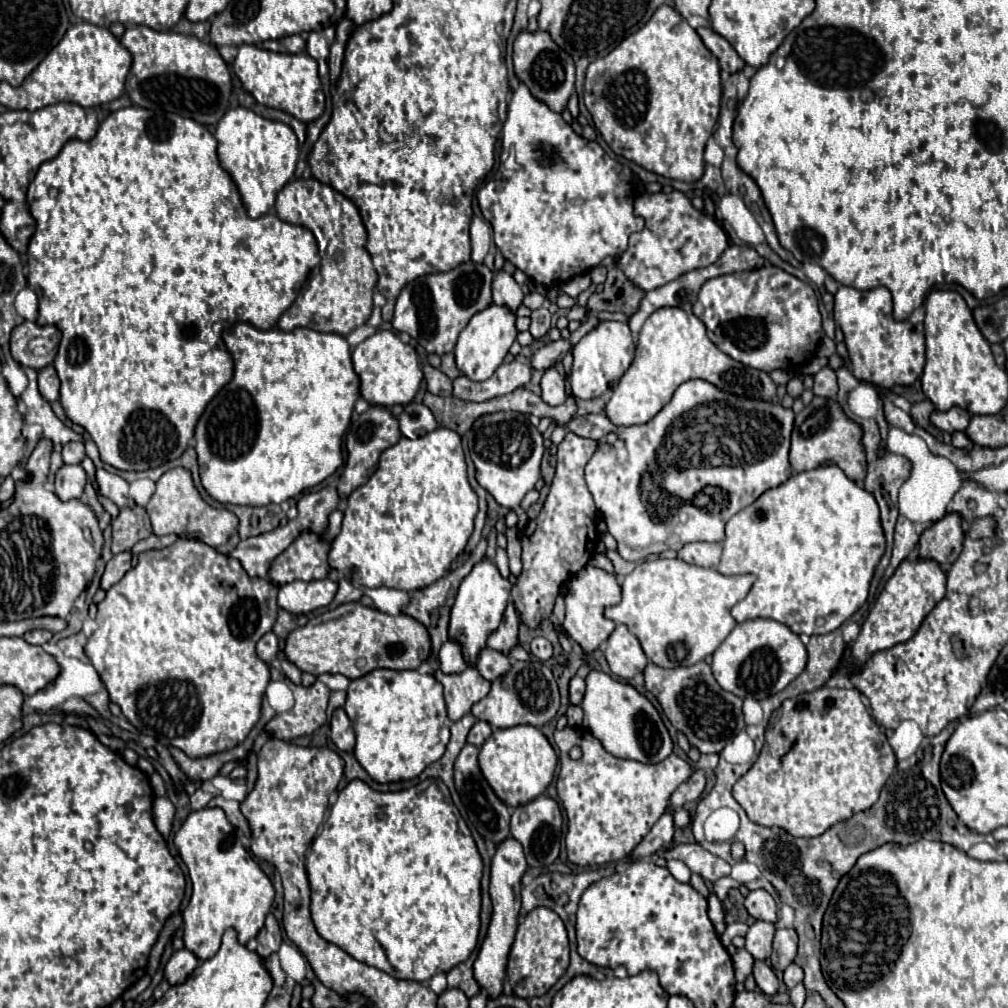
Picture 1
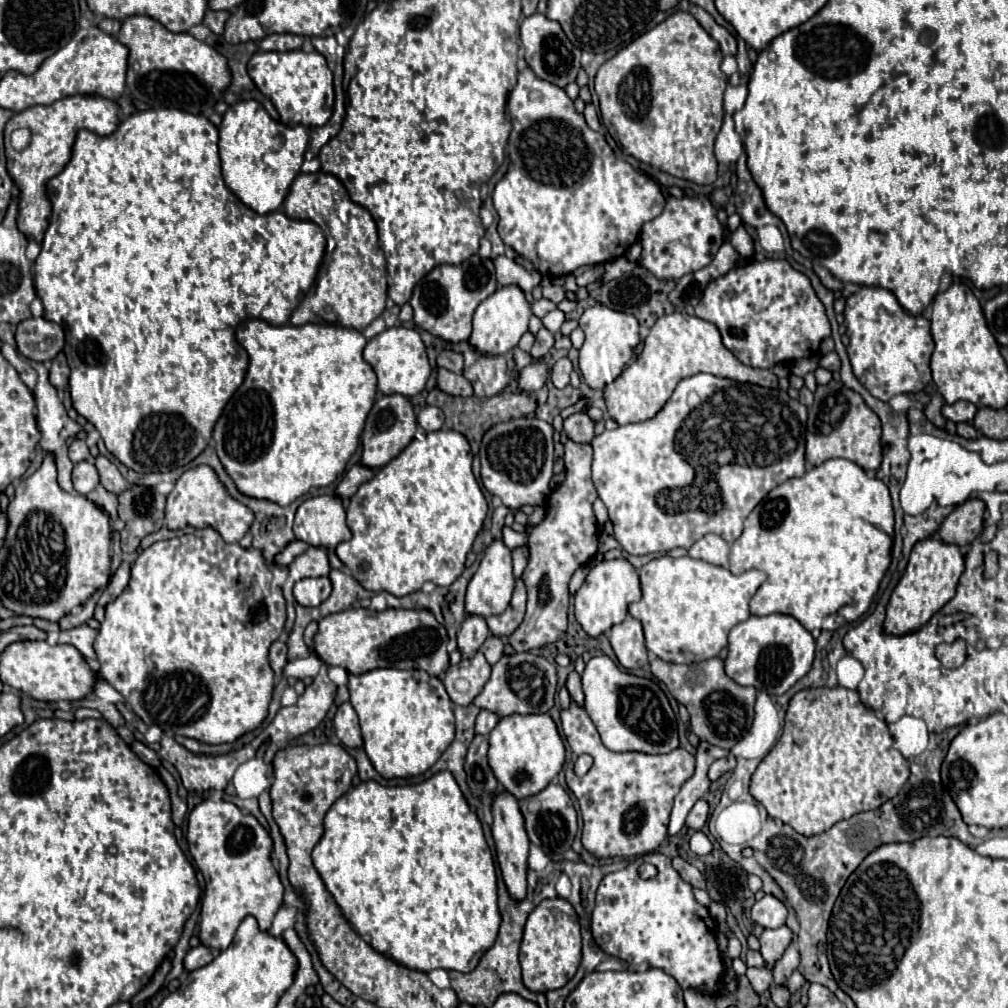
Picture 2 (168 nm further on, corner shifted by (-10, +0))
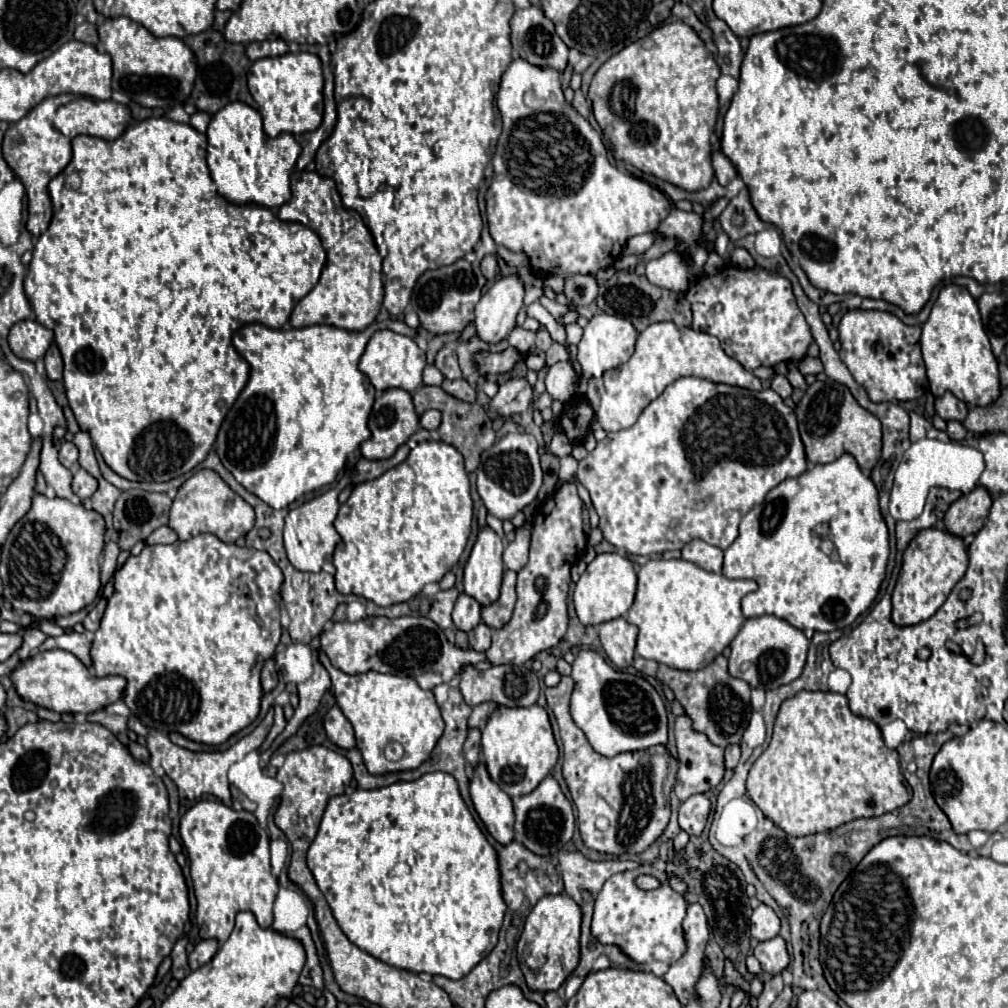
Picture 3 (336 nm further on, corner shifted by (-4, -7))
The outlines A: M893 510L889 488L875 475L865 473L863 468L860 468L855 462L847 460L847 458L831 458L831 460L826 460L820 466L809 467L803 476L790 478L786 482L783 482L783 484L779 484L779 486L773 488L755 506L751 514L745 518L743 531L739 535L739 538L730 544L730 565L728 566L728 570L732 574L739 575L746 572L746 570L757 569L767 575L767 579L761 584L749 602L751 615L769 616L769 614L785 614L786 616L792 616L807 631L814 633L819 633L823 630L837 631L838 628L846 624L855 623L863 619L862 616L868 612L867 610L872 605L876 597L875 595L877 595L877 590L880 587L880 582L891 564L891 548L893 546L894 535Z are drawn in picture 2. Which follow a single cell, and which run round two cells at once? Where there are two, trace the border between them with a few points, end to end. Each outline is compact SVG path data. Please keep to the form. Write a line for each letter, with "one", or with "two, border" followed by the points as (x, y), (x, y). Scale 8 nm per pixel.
A: one

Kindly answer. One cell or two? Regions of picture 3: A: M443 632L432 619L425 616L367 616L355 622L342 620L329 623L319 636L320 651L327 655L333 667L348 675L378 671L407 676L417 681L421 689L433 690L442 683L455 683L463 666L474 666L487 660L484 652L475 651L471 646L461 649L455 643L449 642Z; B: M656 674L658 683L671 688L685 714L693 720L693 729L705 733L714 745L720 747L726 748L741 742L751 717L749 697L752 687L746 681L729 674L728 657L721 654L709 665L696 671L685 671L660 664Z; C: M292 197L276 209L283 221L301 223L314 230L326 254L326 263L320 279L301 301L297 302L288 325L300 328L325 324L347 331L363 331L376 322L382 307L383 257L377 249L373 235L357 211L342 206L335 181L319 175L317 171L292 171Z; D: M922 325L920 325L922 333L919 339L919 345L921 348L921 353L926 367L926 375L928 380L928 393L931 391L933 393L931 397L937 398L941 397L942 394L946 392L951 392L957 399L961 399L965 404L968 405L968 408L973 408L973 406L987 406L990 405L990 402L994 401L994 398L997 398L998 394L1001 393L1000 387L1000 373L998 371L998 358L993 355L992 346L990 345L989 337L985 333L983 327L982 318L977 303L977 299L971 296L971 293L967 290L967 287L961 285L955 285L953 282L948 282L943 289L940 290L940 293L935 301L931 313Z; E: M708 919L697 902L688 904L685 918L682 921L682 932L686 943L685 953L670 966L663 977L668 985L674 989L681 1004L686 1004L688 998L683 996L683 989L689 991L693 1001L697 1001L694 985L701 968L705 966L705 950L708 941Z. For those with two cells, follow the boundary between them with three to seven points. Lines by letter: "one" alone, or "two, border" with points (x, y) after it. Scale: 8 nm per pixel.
A: one
B: one
C: one
D: one
E: one

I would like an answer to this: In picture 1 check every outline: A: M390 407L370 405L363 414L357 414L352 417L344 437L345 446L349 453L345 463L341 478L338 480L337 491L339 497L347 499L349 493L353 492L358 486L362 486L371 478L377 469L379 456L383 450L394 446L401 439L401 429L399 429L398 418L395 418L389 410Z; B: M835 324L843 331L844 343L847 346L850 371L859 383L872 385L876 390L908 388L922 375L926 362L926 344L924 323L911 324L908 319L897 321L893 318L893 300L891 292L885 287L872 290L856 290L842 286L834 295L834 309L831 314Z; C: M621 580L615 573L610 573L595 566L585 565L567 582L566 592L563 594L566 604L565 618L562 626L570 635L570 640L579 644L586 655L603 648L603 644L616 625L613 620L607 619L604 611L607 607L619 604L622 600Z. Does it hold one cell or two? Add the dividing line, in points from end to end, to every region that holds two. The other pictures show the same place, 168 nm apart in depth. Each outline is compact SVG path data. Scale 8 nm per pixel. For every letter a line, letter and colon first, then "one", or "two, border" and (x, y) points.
A: one
B: one
C: one

